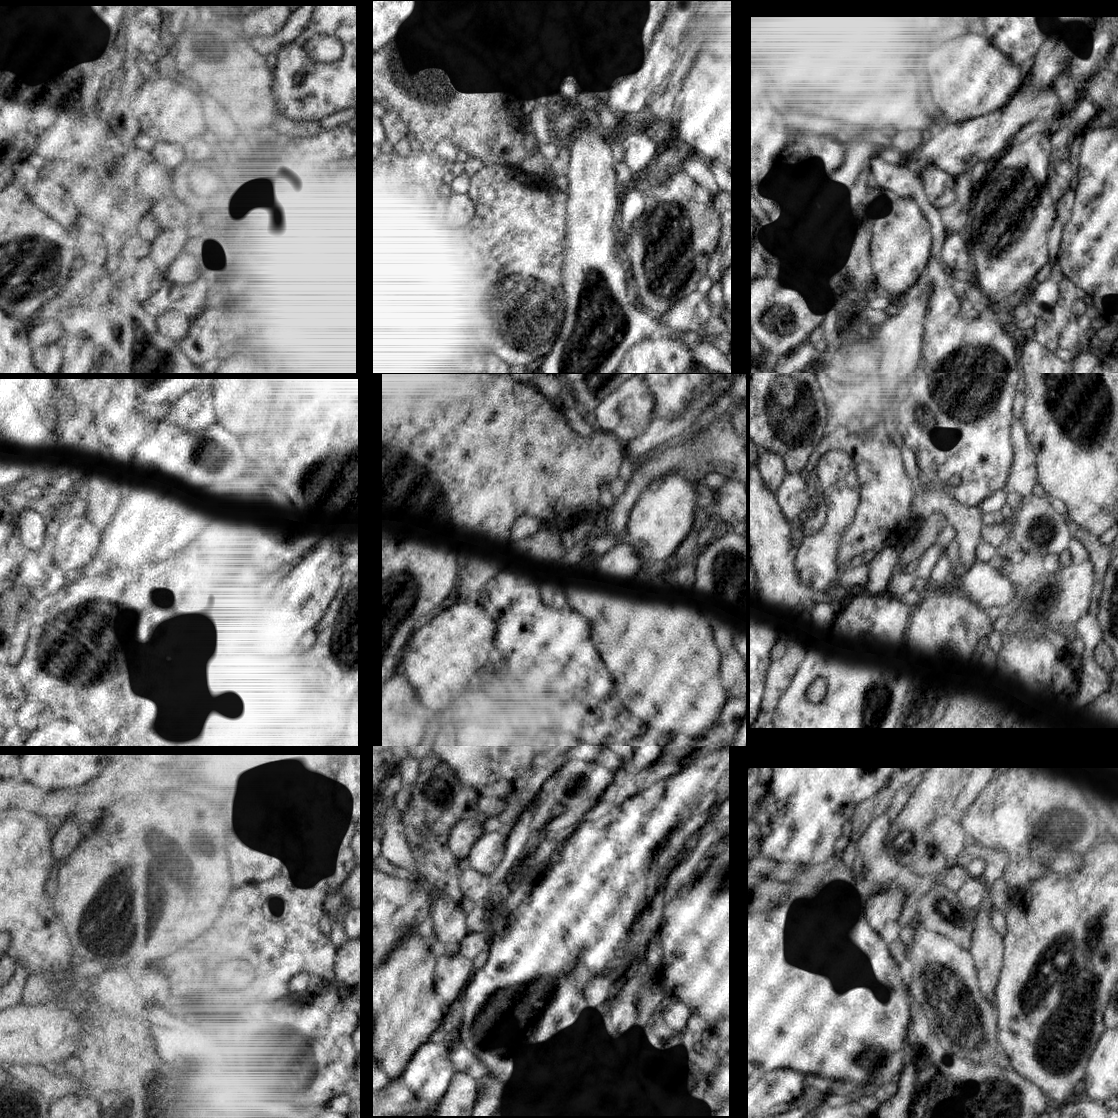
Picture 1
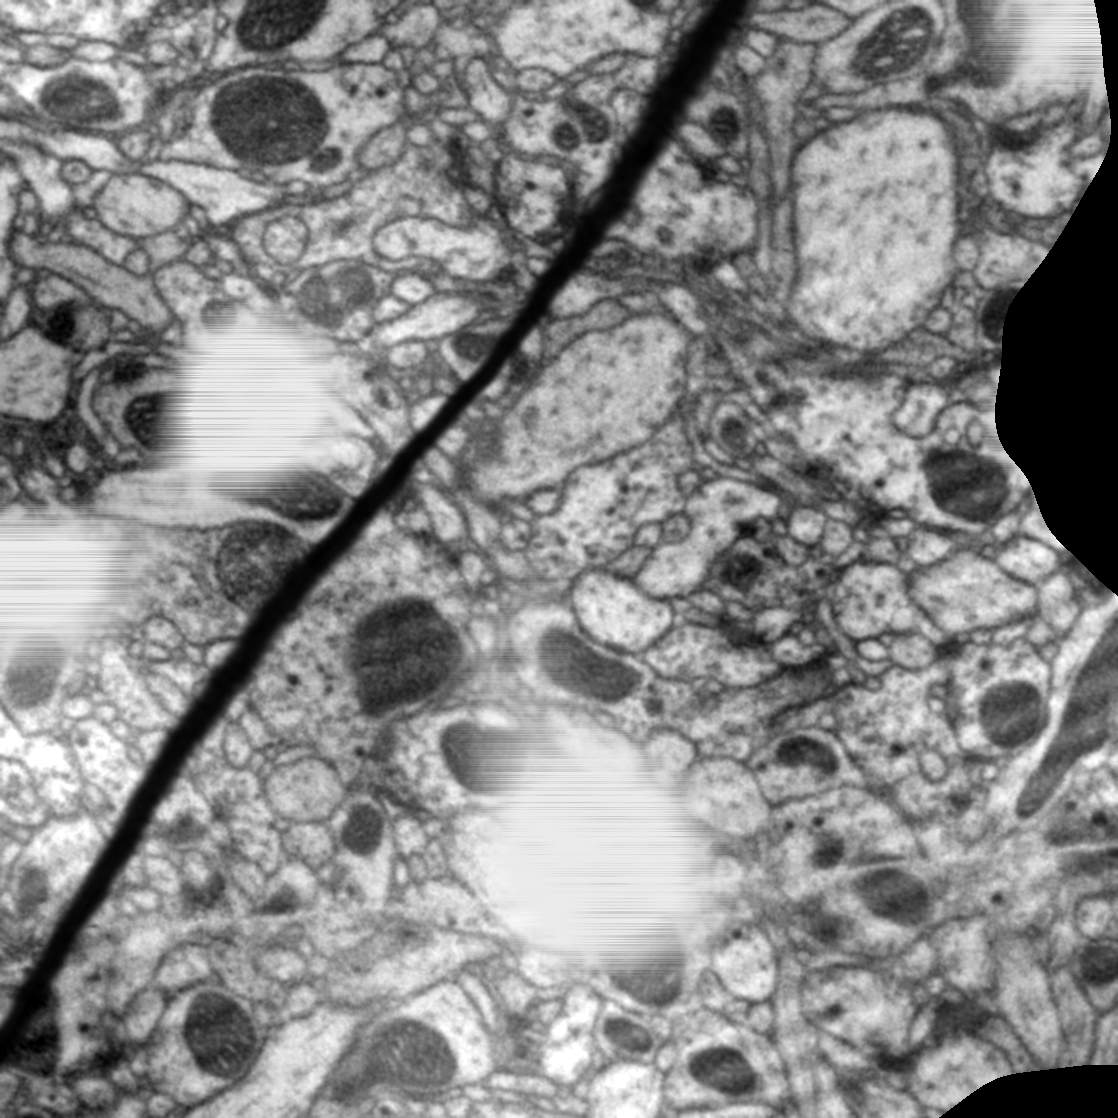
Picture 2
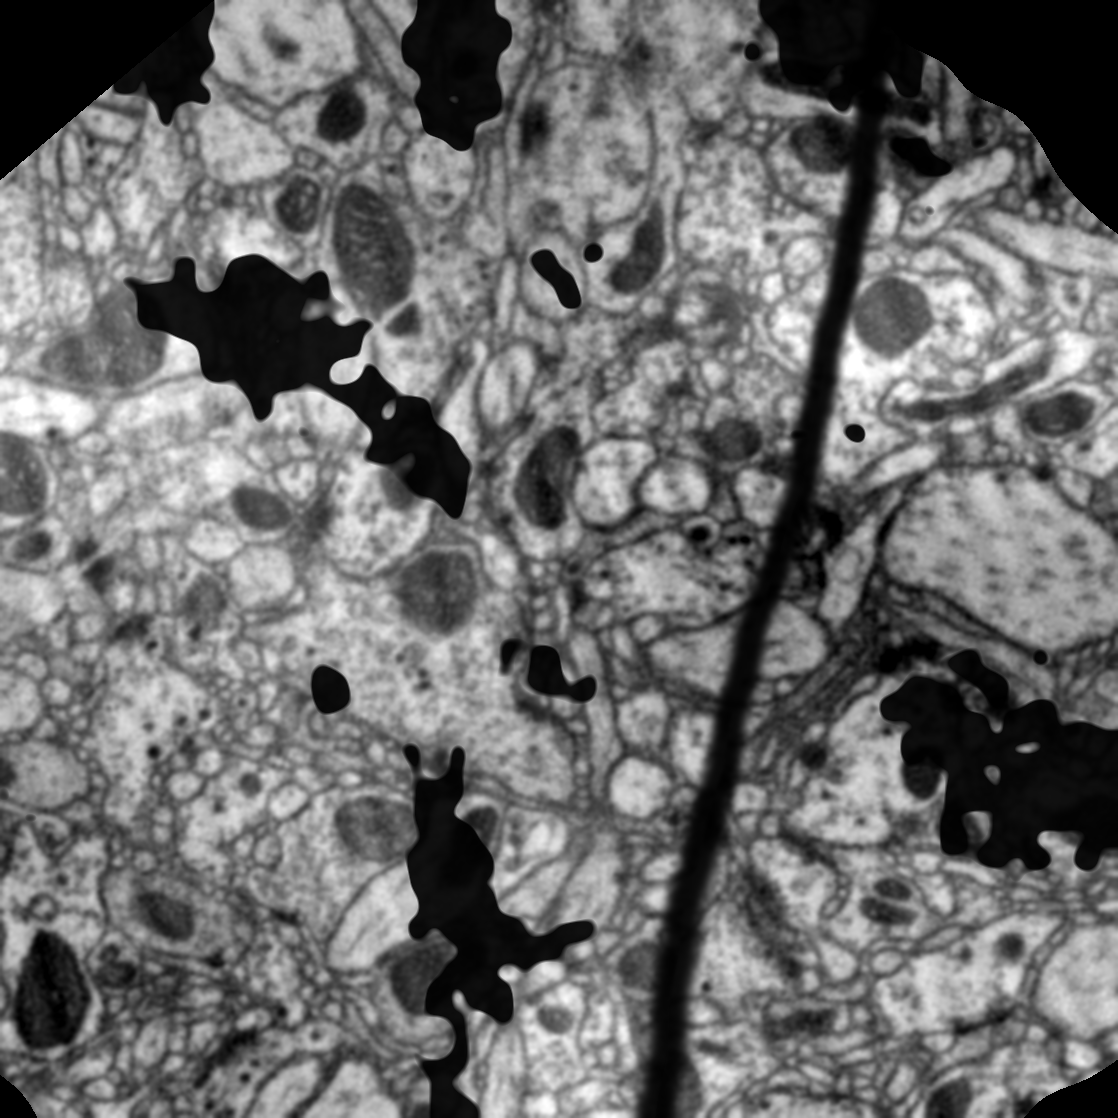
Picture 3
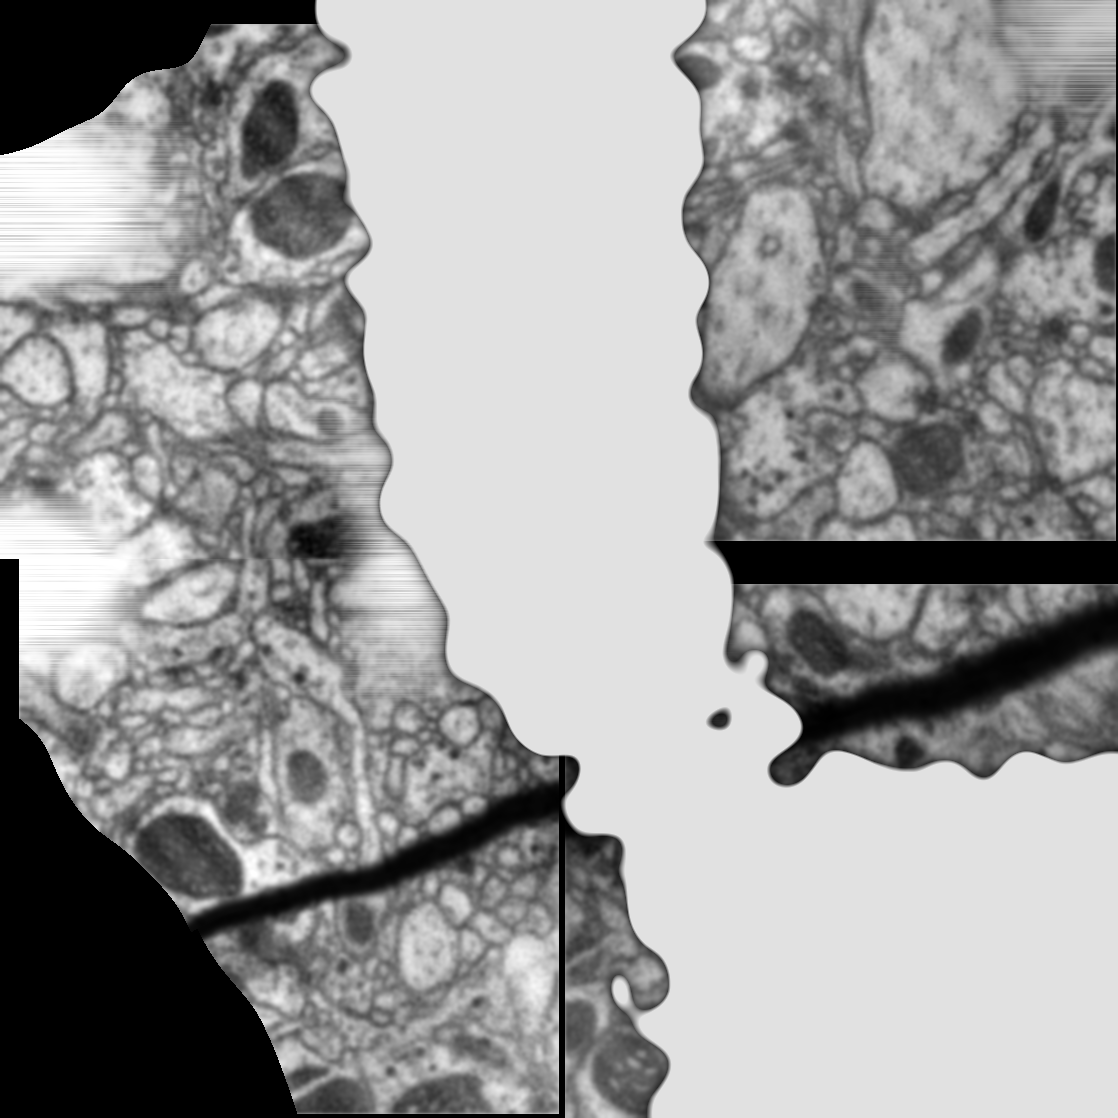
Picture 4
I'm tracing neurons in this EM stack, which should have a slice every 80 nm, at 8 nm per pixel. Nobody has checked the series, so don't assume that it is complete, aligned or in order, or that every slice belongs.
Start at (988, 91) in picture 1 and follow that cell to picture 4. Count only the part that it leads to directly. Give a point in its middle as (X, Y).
(38, 371)

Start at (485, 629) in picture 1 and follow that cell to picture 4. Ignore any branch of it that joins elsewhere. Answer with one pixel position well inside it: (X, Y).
(872, 603)

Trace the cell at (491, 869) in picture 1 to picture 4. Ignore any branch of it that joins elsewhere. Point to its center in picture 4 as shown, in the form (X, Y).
(997, 381)

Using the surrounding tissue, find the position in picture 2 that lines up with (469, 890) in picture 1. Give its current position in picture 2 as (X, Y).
(839, 534)

